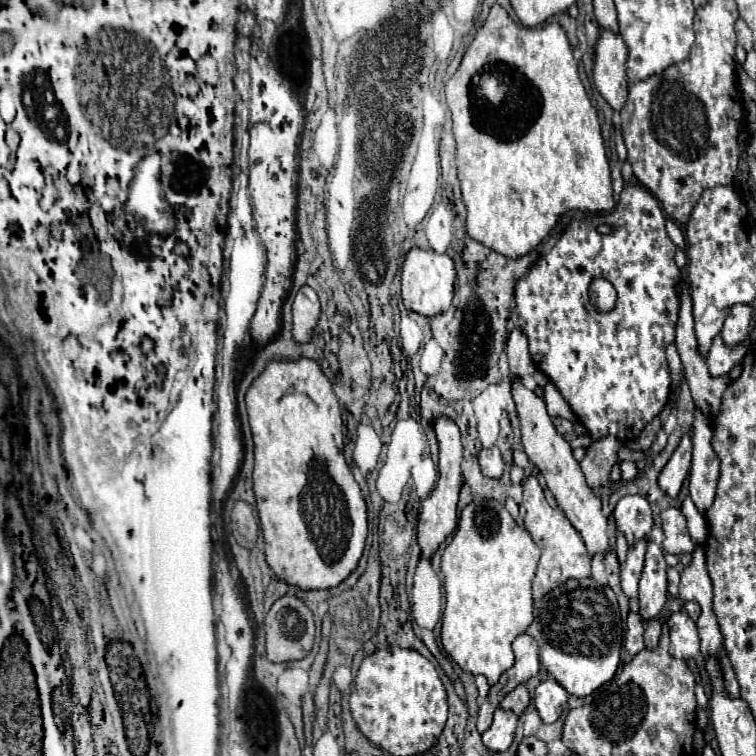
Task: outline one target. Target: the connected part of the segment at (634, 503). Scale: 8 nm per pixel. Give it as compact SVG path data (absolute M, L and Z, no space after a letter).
M642 495L622 497L614 509L614 523L618 533L626 537L628 549L632 549L640 539L648 539L652 529L652 511L648 501Z

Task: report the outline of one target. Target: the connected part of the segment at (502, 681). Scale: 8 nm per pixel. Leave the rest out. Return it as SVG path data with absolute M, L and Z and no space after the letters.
M522 633L514 639L512 649L516 655L516 663L508 671L502 673L498 683L490 687L486 703L480 705L480 711L478 711L478 731L480 733L484 733L492 725L492 715L496 707L500 705L500 701L504 699L504 695L508 695L516 685L526 683L530 677L538 675L538 669L540 669L538 643L530 635Z

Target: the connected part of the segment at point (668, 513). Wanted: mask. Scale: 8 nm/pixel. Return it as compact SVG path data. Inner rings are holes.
M670 507L662 513L662 531L664 531L664 549L666 553L672 555L682 555L682 553L692 553L696 551L696 545L688 533L686 519L680 513L680 509Z

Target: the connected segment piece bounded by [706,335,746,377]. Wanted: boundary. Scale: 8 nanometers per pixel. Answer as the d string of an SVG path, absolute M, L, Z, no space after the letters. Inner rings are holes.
M718 335L710 347L710 353L706 357L708 369L712 377L724 377L728 375L728 371L740 363L746 355L746 347L744 345L736 345L736 347L726 347L722 337Z

